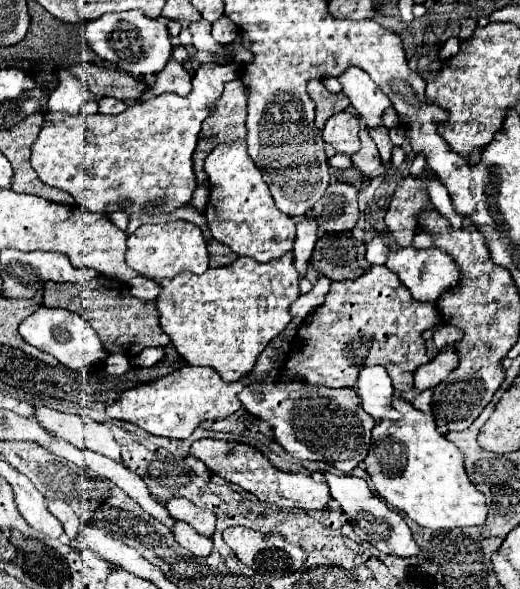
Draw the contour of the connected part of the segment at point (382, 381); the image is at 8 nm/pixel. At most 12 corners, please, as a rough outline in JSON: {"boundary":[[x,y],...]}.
{"boundary":[[382,366],[360,372],[356,392],[376,420],[400,420]]}

